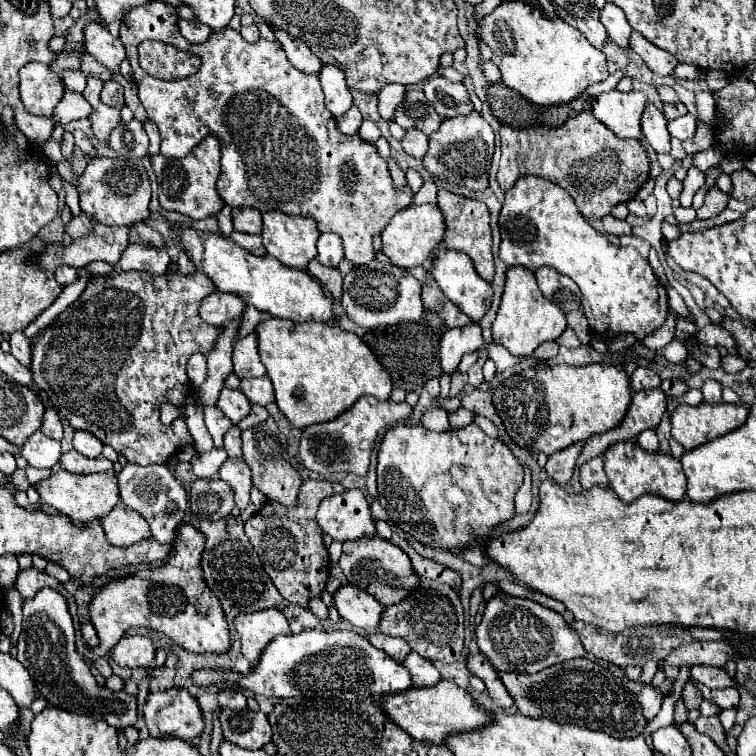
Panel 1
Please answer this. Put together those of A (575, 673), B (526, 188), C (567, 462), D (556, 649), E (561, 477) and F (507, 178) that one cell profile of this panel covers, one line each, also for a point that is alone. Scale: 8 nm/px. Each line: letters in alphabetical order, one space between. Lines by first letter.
A
B
C E
D
F

